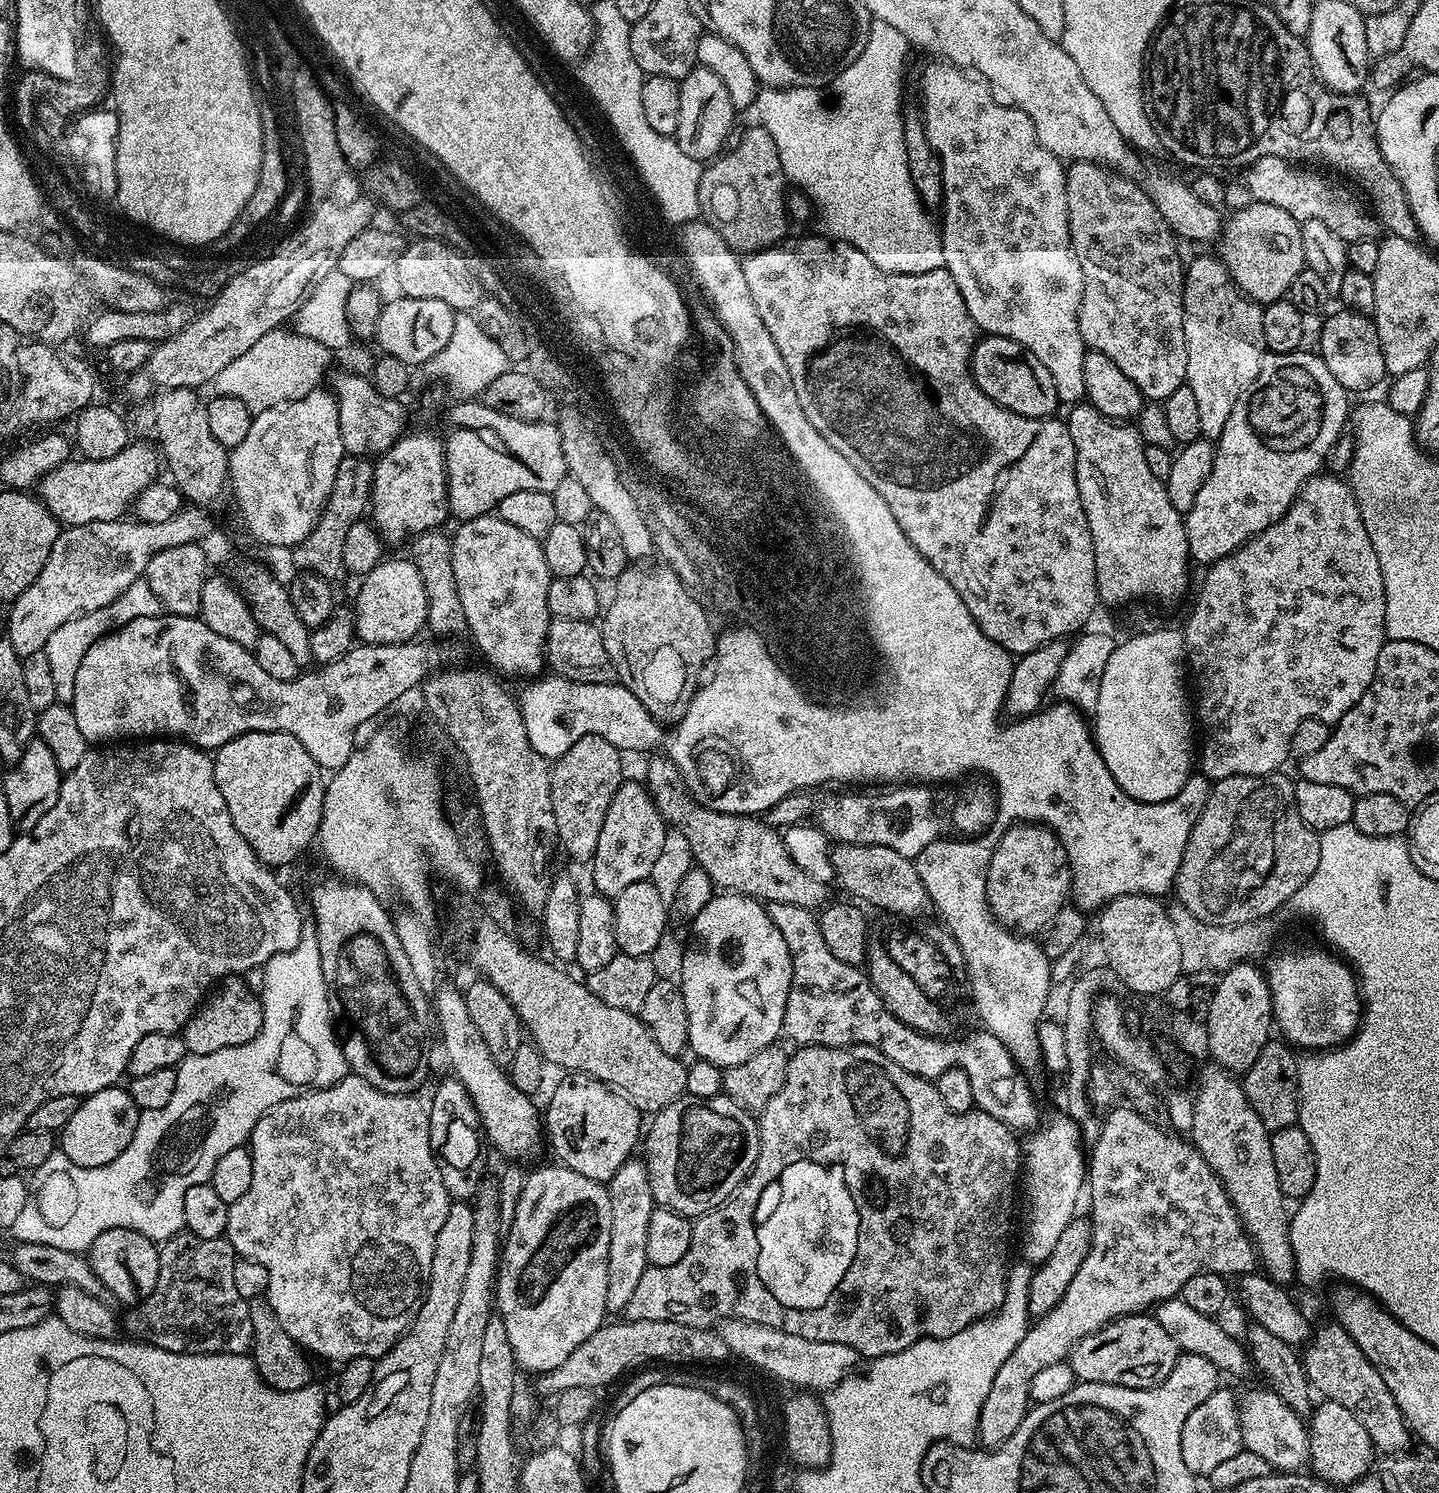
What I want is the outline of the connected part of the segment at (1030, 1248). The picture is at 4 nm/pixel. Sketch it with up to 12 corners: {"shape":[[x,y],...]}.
{"shape":[[1067,1114],[1022,1144],[1029,1265],[1078,1216],[1086,1148]]}

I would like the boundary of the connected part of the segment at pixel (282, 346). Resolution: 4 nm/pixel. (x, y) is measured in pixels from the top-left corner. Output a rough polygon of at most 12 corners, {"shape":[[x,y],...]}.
{"shape":[[293,330],[258,338],[214,381],[252,413],[310,394],[334,352]]}

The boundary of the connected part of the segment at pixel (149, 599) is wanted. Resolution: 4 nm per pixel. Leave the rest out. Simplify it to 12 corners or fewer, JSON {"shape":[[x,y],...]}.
{"shape":[[147,579],[58,626],[45,642],[57,701],[71,702],[86,650],[164,604]]}

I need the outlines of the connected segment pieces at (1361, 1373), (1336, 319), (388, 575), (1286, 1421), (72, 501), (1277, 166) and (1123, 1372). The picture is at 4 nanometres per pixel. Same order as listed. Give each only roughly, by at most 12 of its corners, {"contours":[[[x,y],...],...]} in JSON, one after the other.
{"contours":[[[1316,1324],[1308,1383],[1346,1406],[1373,1445],[1410,1441],[1394,1394],[1341,1324]],[[1323,317],[1318,354],[1349,394],[1388,376],[1376,321]],[[411,559],[359,581],[356,640],[407,644],[428,623]],[[1261,1386],[1242,1396],[1240,1433],[1269,1469],[1308,1464],[1305,1421]],[[153,445],[70,458],[38,498],[67,527],[121,519],[162,472]],[[1266,155],[1242,180],[1257,203],[1320,220],[1347,244],[1380,222],[1347,183]],[[1155,1315],[1111,1320],[1082,1338],[1077,1381],[1153,1388],[1174,1370]]]}

